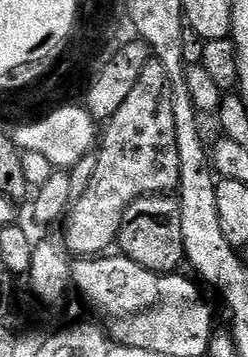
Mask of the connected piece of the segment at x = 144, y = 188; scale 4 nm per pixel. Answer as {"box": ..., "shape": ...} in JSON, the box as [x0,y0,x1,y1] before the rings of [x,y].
{"box":[64,61,180,257],"shape":[[[152,61],[146,66],[140,81],[136,81],[132,93],[125,99],[124,105],[116,109],[115,115],[105,124],[104,129],[106,132],[101,132],[100,146],[96,151],[96,177],[92,185],[88,185],[86,192],[73,200],[64,220],[66,250],[74,257],[98,257],[109,252],[118,242],[122,218],[132,201],[145,195],[164,195],[177,188],[180,181],[180,152],[177,149],[176,120],[172,115],[172,97],[170,85],[166,82],[164,65]]]}

